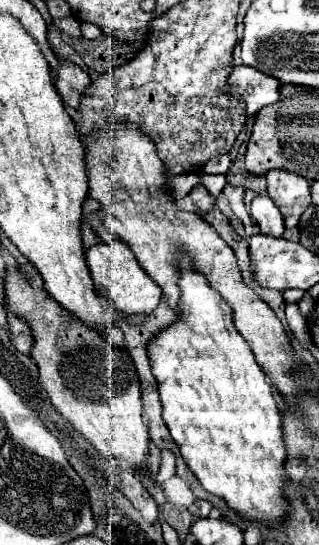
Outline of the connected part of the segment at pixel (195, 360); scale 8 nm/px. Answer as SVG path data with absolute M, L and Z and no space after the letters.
M178 254L178 268L178 320L160 328L146 348L152 374L158 382L160 402L164 406L162 418L172 440L178 444L184 462L206 492L224 498L230 508L238 510L250 520L264 520L266 524L282 522L286 510L286 500L282 496L282 486L286 484L282 470L286 450L282 442L282 420L274 388L266 382L264 370L260 370L260 364L254 360L254 354L244 342L242 334L236 330L236 326L232 326L232 308L228 302L224 302L220 294L208 286L208 280L198 270L190 270L192 260L188 254Z

